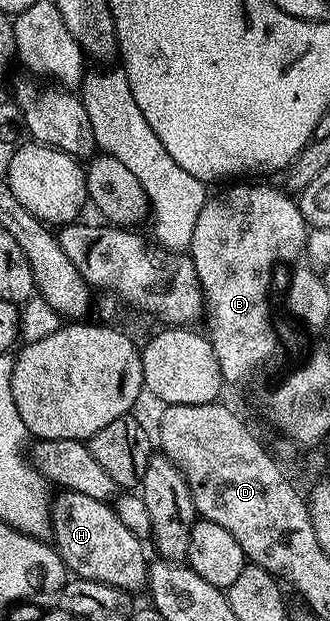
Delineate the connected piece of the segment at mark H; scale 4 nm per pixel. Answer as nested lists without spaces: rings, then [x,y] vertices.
[[[62,490],[50,503],[52,545],[71,575],[96,580],[127,592],[146,585],[148,557],[143,539],[132,536],[110,502],[92,500],[84,492]]]

